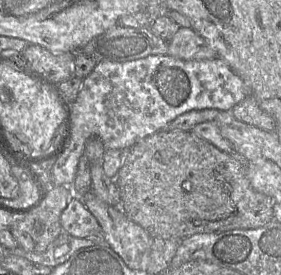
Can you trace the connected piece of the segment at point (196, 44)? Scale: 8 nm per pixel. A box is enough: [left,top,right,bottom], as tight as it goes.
[167,28,217,60]

